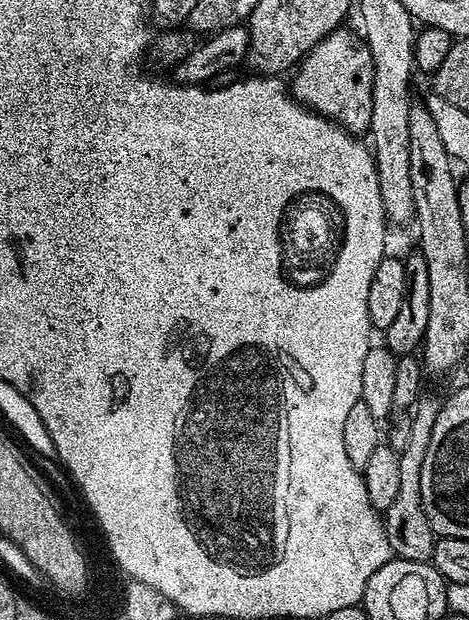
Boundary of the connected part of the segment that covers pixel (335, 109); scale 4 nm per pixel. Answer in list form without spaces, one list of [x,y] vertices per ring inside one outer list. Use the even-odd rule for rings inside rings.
[[[332,31],[312,48],[295,69],[296,81],[290,88],[295,99],[313,112],[327,116],[347,132],[364,134],[371,126],[371,50],[359,35],[344,31]]]

